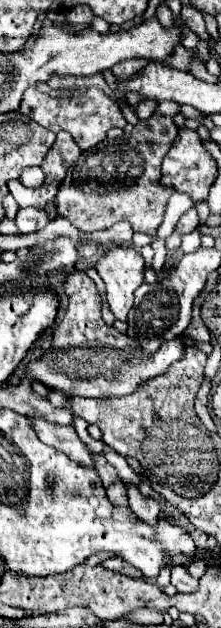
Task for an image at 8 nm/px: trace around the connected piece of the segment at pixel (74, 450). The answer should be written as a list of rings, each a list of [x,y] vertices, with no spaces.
[[[34,420],[32,424],[36,428],[38,438],[44,444],[64,452],[70,460],[78,462],[80,466],[96,468],[90,448],[80,440],[74,426],[58,426],[58,424],[50,424],[50,422],[44,422],[44,420]]]

